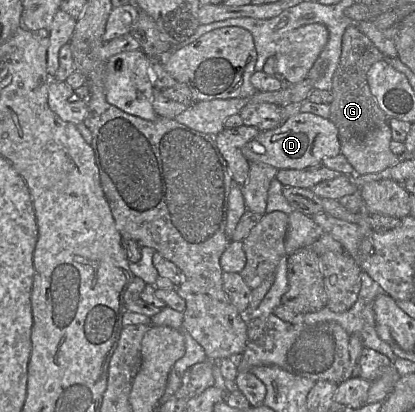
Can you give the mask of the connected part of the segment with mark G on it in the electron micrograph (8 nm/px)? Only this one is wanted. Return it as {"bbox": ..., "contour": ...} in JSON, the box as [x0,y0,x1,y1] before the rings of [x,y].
{"bbox":[329,23,388,140],"contour":[[[355,23],[349,25],[342,37],[341,55],[339,64],[332,78],[332,101],[329,120],[338,129],[340,140],[357,139],[372,129],[388,122],[388,117],[380,109],[373,97],[368,82],[367,73],[370,67],[385,56],[374,46]]]}

